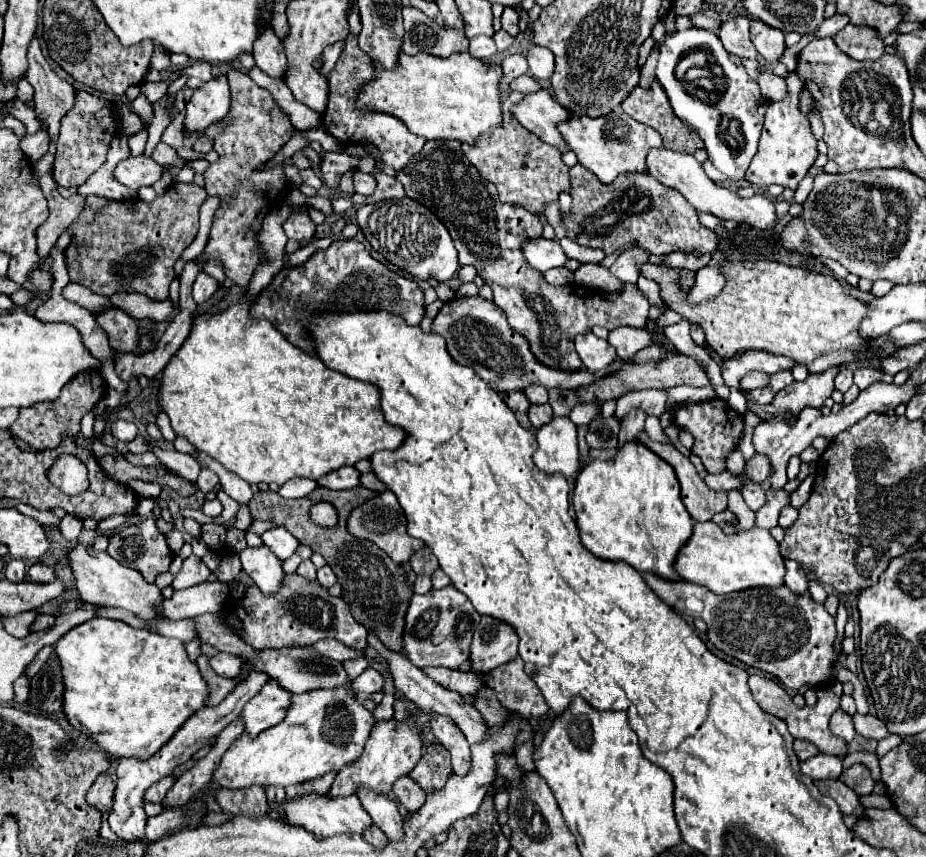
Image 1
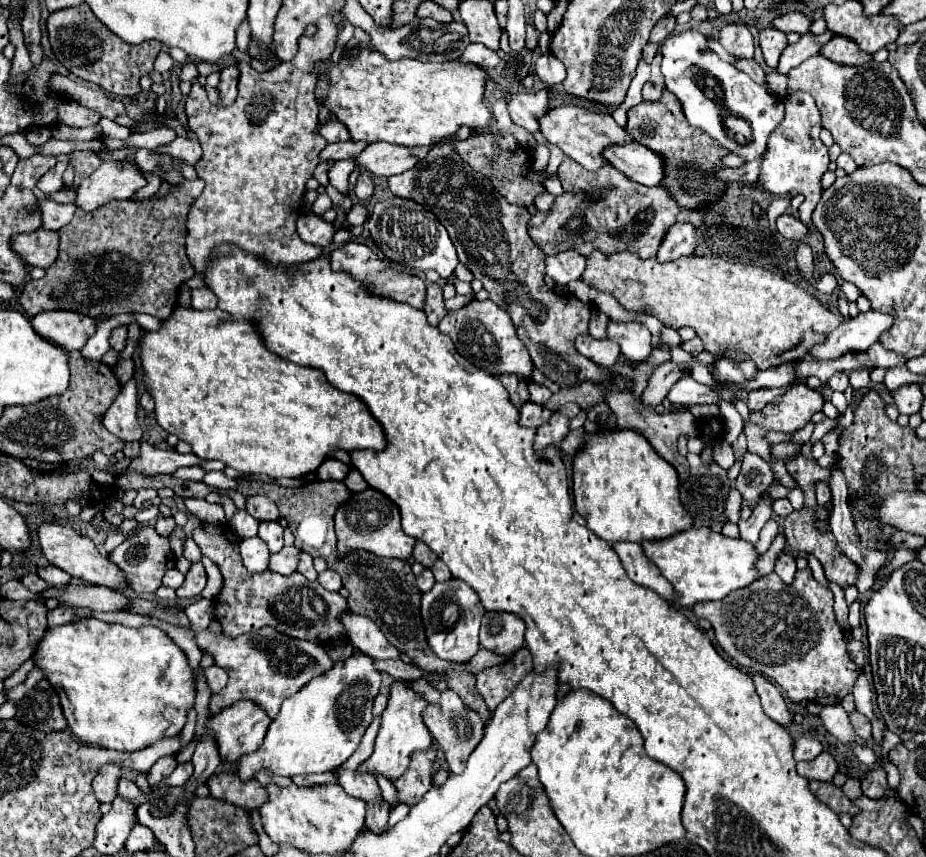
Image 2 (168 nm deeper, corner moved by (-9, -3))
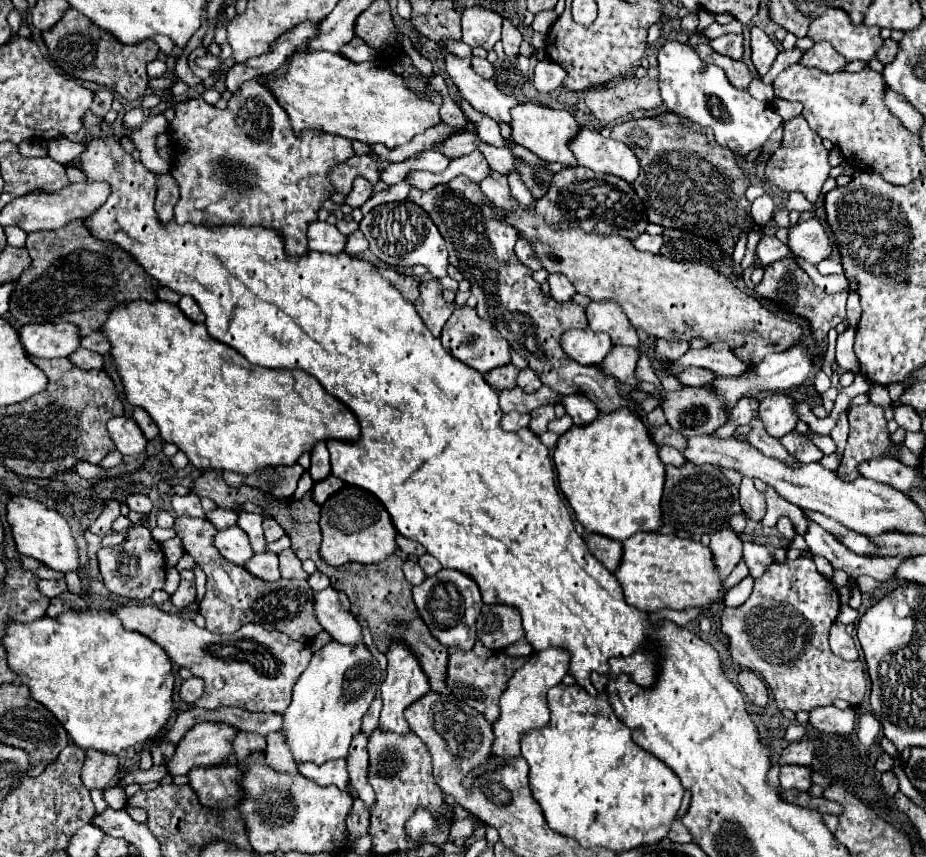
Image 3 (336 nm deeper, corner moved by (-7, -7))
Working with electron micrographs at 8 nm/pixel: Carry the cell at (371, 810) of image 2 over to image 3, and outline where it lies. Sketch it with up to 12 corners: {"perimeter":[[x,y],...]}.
{"perimeter":[[360,732],[350,746],[348,774],[370,810],[376,802],[368,784],[368,738]]}

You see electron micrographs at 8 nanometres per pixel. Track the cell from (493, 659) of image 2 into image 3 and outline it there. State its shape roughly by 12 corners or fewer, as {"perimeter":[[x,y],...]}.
{"perimeter":[[526,638],[508,646],[508,656],[530,656],[532,648]]}

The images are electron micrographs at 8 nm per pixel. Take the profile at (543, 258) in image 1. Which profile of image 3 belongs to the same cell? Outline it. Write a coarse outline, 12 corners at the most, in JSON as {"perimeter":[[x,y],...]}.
{"perimeter":[[550,274],[550,294],[556,302],[572,300],[574,286],[564,274]]}

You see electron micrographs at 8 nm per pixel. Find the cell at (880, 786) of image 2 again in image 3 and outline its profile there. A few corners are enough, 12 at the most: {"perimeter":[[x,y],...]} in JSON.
{"perimeter":[[892,772],[882,774],[882,788],[888,796],[898,790],[898,780]]}

